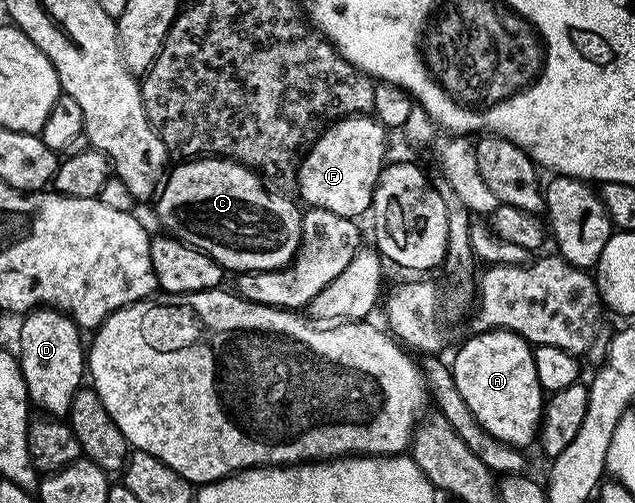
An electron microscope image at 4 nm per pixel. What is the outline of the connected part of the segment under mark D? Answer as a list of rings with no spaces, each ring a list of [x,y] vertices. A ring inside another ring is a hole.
[[[36,308],[22,319],[19,326],[19,350],[17,359],[27,385],[30,405],[38,408],[44,414],[66,416],[71,411],[73,396],[85,382],[85,338],[81,328],[61,310]]]

